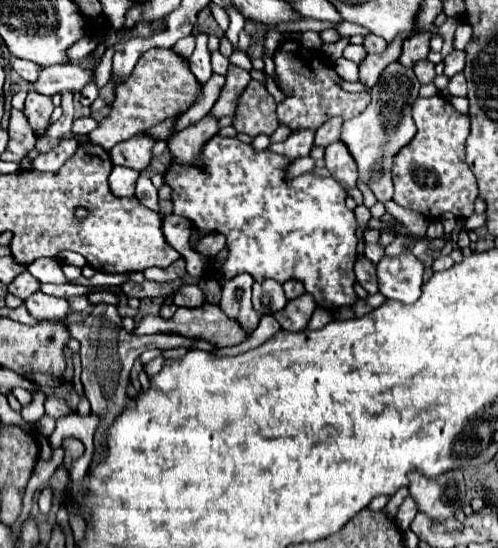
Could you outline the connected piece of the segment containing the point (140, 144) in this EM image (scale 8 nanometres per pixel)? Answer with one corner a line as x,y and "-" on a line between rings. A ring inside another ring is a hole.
137,134
137,136
117,144
111,150
111,160
113,160
113,164
119,164
119,166
143,170
143,168
147,168
147,164
153,158
151,150
155,144
157,144
157,140
151,138
149,134

